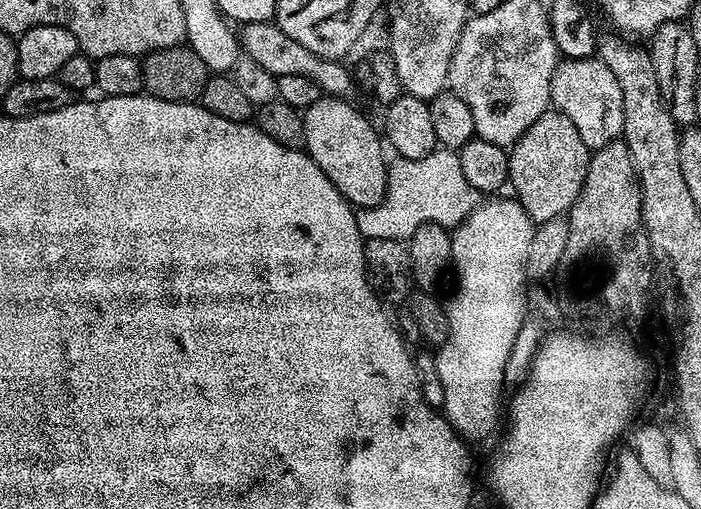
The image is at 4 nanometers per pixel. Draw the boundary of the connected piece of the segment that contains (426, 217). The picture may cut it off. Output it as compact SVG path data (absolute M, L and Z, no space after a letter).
M437 150L421 160L393 161L388 164L388 193L384 201L376 208L361 208L356 212L360 234L365 238L404 242L423 224L441 224L452 230L481 203L481 193L462 174L455 151Z

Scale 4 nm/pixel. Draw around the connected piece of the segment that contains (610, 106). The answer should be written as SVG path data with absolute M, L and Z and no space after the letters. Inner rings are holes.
M599 58L564 60L557 63L552 79L552 104L555 111L566 114L578 129L582 142L590 150L599 150L617 143L624 135L624 103L618 78Z

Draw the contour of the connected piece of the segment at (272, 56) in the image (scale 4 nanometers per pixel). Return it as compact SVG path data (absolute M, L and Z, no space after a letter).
M275 23L266 24L245 24L242 28L242 48L245 53L252 55L252 60L260 68L265 68L272 78L285 76L286 74L298 74L302 78L310 78L319 86L324 96L337 98L351 97L352 91L357 91L358 85L353 79L353 73L338 60L327 60L304 46L294 42L292 38L286 38L282 30L276 27Z

